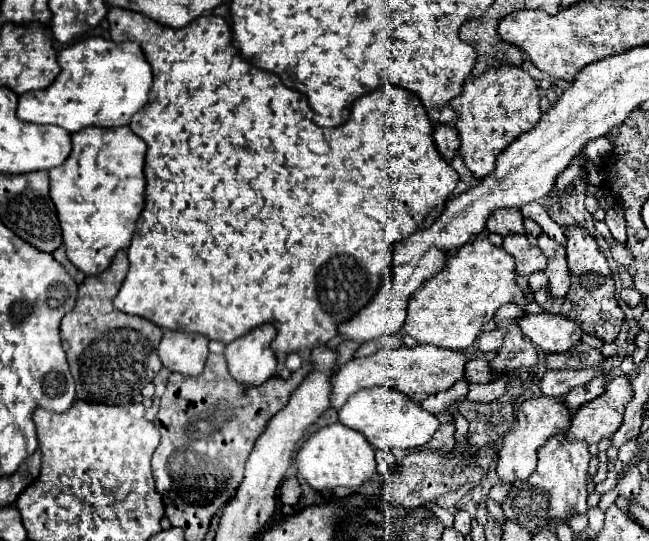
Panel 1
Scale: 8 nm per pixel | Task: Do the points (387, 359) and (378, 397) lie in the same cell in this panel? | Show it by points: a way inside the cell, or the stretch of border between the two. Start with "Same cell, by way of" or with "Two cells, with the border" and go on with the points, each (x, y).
Two cells, with the border (338, 411), (344, 407), (348, 398), (356, 394), (356, 392), (375, 387), (389, 388), (402, 392), (410, 400), (421, 404)

